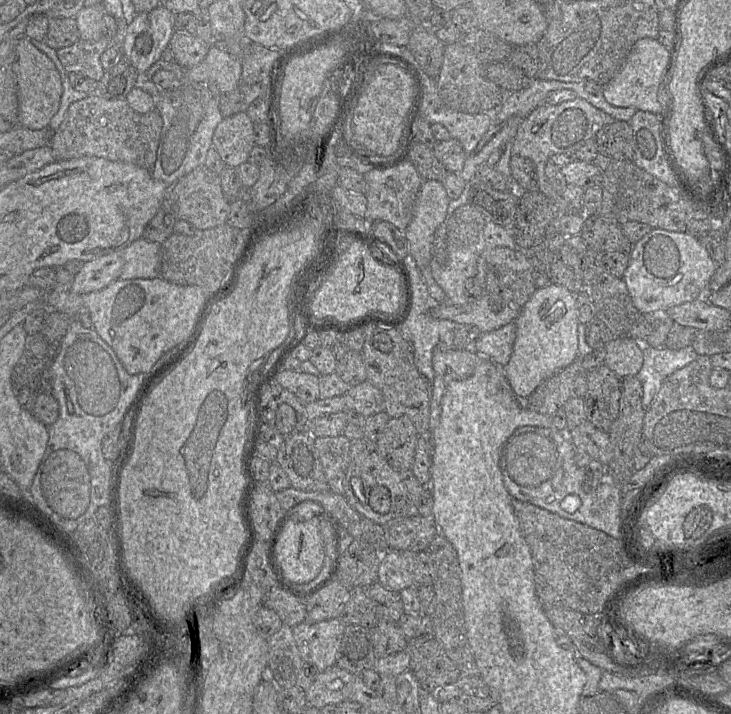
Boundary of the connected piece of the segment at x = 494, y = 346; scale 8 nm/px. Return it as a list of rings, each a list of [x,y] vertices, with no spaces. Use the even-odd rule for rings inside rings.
[[[511,322],[496,330],[482,333],[471,348],[504,368],[511,358],[515,338],[516,325]]]

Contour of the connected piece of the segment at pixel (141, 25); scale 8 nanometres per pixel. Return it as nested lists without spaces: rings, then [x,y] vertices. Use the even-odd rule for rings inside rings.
[[[162,5],[149,12],[132,14],[122,45],[122,55],[139,73],[144,73],[161,59],[174,31],[174,13]]]

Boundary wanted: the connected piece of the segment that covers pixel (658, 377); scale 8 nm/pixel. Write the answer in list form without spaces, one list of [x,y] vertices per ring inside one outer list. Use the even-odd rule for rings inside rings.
[[[689,345],[681,349],[643,346],[643,365],[636,377],[642,384],[642,406],[646,411],[663,381],[676,370],[696,360],[698,354]]]

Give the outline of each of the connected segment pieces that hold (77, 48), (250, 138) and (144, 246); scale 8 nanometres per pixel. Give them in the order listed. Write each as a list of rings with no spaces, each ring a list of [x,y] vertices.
[[[105,36],[95,42],[79,39],[73,45],[57,50],[57,56],[68,73],[83,74],[98,82],[105,73],[101,64],[101,55],[110,45],[111,40]]]
[[[239,112],[223,118],[215,128],[212,144],[216,147],[226,166],[238,168],[240,164],[247,162],[250,151],[256,145],[254,123],[247,112]]]
[[[143,237],[124,248],[124,266],[120,279],[152,279],[160,276],[161,243]]]

